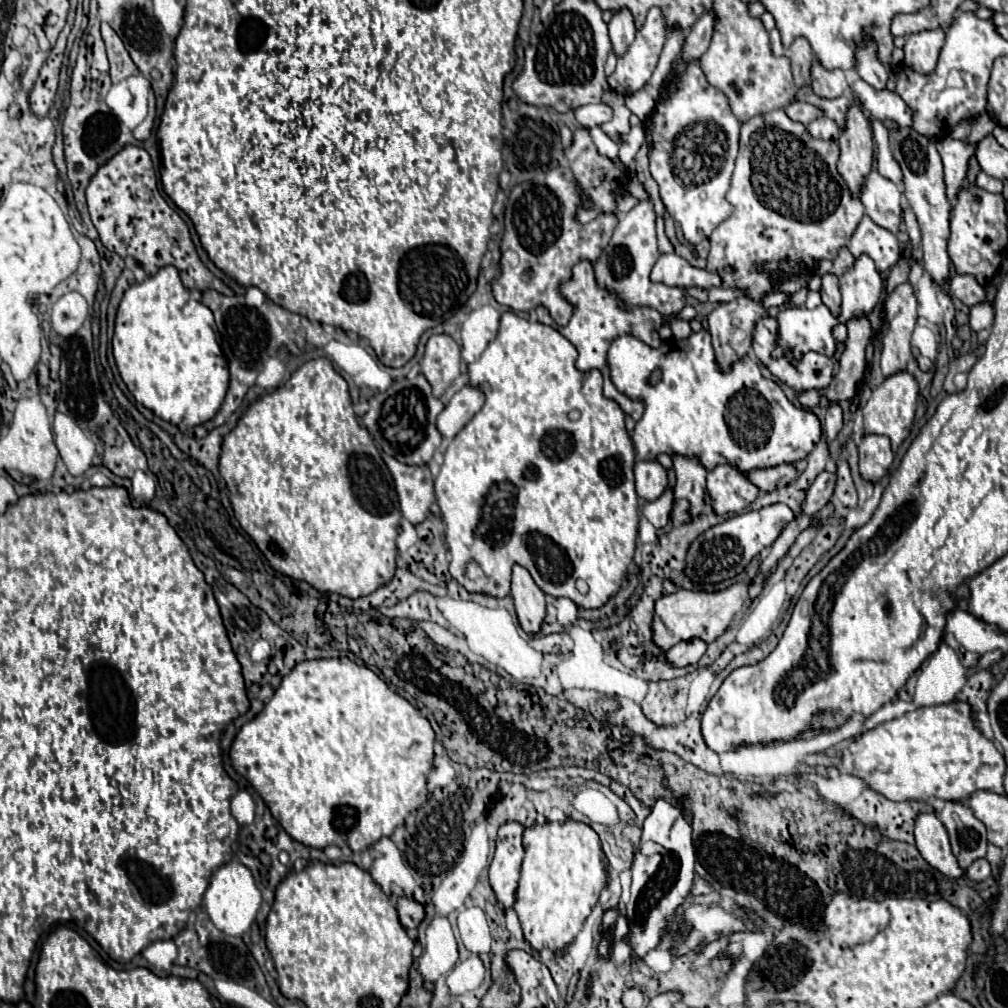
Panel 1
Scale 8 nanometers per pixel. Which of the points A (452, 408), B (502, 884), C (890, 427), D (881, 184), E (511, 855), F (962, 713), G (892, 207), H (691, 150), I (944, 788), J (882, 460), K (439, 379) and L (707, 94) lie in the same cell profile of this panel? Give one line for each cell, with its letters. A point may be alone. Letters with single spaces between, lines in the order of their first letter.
A
B E
C
D G
F I
H L
J
K

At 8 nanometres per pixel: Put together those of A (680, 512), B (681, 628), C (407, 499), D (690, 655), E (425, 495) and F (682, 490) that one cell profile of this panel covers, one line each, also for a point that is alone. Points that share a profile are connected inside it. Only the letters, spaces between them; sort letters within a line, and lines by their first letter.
A
B
C E
D
F

